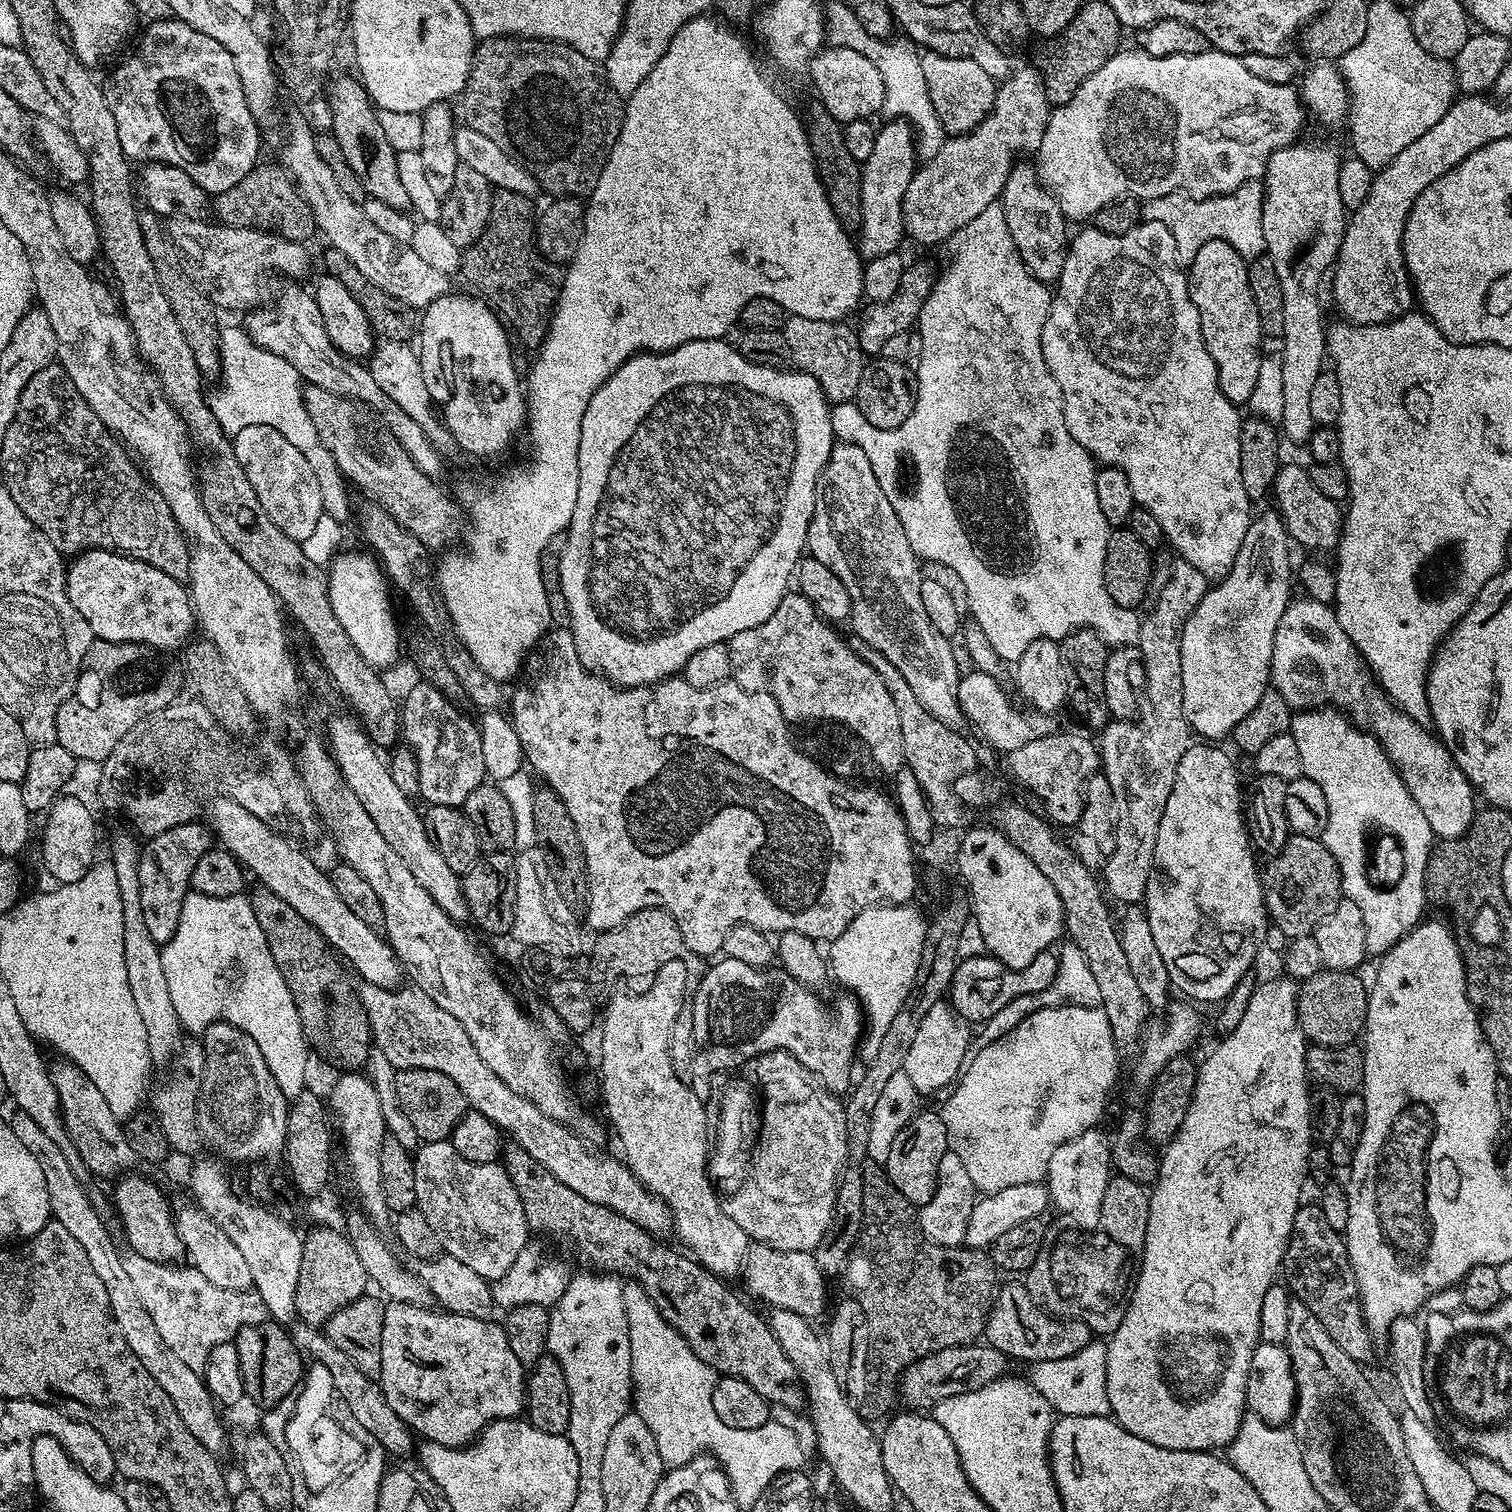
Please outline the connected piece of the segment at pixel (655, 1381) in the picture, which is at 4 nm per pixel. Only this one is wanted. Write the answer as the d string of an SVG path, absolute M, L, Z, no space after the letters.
M624 1284L626 1322L630 1326L630 1362L634 1412L646 1422L658 1444L661 1460L669 1469L697 1459L699 1452L713 1452L715 1463L728 1476L732 1497L742 1510L751 1510L766 1486L782 1472L801 1467L804 1452L796 1436L784 1424L769 1422L758 1430L734 1430L714 1414L712 1395L718 1379L682 1337L664 1321L639 1284Z

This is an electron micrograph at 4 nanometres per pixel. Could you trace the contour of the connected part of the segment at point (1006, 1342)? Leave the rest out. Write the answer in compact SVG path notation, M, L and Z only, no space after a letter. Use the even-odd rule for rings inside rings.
M1020 1283L1008 1284L1005 1288L1003 1285L999 1289L984 1327L983 1339L987 1347L996 1348L1013 1361L1035 1362L1070 1358L1070 1354L1074 1354L1079 1348L1089 1343L1090 1336L1083 1324L1076 1322L1069 1326L1063 1319L1045 1312L1032 1299L1027 1287Z

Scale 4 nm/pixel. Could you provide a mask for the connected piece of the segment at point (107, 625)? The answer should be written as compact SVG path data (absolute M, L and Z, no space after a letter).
M93 550L75 557L76 560L67 565L68 597L74 602L74 608L90 626L93 637L97 640L109 640L119 644L144 644L155 648L157 653L179 653L193 639L192 627L198 621L190 599L190 592L181 581L170 578L170 574L162 574L154 566L141 560L131 560L118 552Z

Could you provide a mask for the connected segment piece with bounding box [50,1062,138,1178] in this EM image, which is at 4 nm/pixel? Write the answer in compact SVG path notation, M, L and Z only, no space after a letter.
M67 1062L59 1063L51 1065L50 1075L54 1082L54 1090L58 1090L60 1114L64 1118L64 1125L68 1127L69 1136L76 1143L87 1171L93 1172L96 1176L119 1177L125 1170L131 1169L128 1167L138 1160L136 1152L128 1144L127 1131L110 1110L110 1102L102 1098L102 1090L98 1090L98 1086L94 1086L94 1082L90 1082L90 1078L82 1074L82 1070Z

